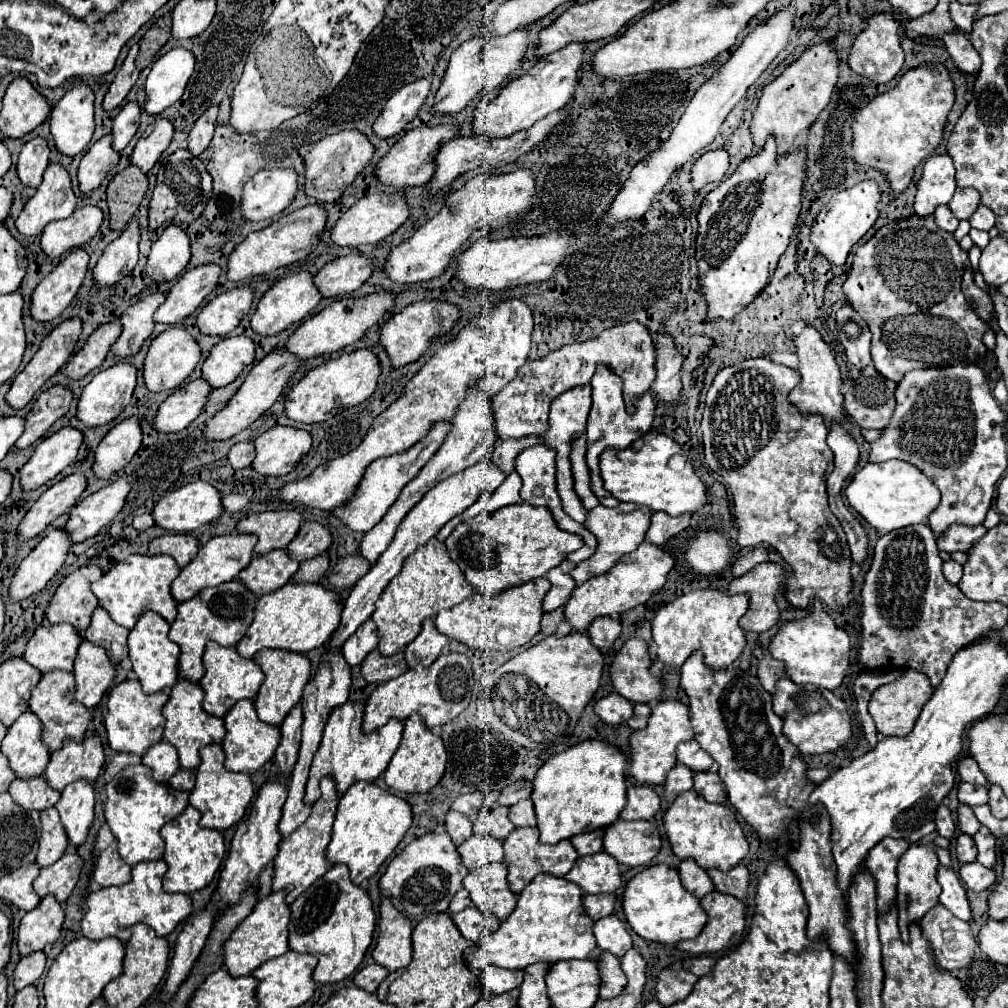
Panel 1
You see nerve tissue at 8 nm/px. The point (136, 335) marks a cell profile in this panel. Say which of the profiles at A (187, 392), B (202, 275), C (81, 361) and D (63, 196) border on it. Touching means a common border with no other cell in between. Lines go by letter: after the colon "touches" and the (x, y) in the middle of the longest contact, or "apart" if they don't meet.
A: apart
B: touches (159, 307)
C: touches (120, 332)
D: apart

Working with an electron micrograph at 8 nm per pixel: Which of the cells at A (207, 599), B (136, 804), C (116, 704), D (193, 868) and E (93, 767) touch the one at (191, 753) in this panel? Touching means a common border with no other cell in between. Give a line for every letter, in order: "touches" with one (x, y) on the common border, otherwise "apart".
A: touches (189, 679)
B: apart
C: touches (164, 717)
D: apart
E: apart

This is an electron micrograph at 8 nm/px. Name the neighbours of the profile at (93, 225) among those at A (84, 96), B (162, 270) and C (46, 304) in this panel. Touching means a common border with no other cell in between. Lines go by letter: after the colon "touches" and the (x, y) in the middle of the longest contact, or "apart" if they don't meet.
A: apart
B: apart
C: touches (72, 249)

